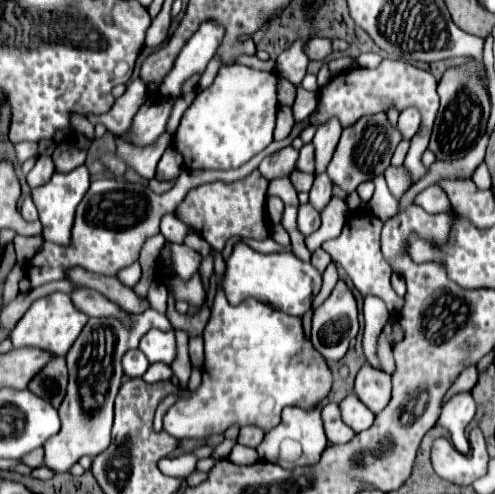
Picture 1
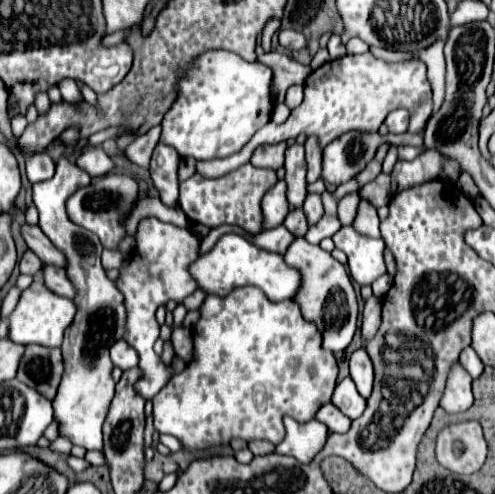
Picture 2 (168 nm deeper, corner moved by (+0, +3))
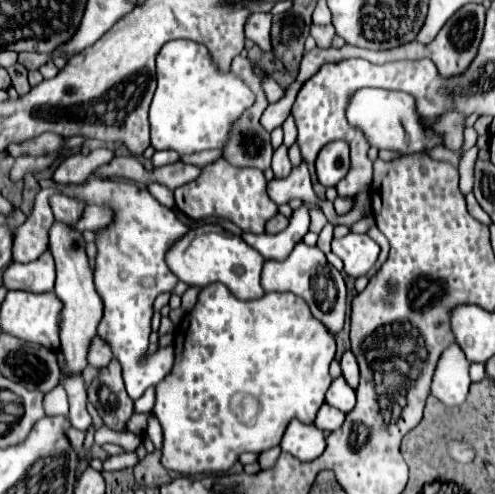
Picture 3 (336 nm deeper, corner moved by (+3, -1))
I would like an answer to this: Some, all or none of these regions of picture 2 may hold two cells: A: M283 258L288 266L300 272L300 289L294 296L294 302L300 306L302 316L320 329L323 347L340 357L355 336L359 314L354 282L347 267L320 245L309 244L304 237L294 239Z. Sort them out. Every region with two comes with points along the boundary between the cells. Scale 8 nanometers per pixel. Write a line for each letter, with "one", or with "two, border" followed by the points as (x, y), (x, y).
A: one

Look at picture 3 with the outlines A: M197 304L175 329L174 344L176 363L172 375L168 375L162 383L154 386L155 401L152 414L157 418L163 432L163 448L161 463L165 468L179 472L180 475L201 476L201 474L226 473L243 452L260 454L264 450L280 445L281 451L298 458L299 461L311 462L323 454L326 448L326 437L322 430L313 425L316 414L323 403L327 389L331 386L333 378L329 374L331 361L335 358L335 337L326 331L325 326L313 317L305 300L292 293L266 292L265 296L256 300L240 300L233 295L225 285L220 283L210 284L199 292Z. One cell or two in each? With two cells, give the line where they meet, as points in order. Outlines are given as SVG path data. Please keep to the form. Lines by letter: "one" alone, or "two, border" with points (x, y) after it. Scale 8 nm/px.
A: two, border (312, 424), (302, 423), (294, 418), (286, 426), (280, 439), (280, 444)

